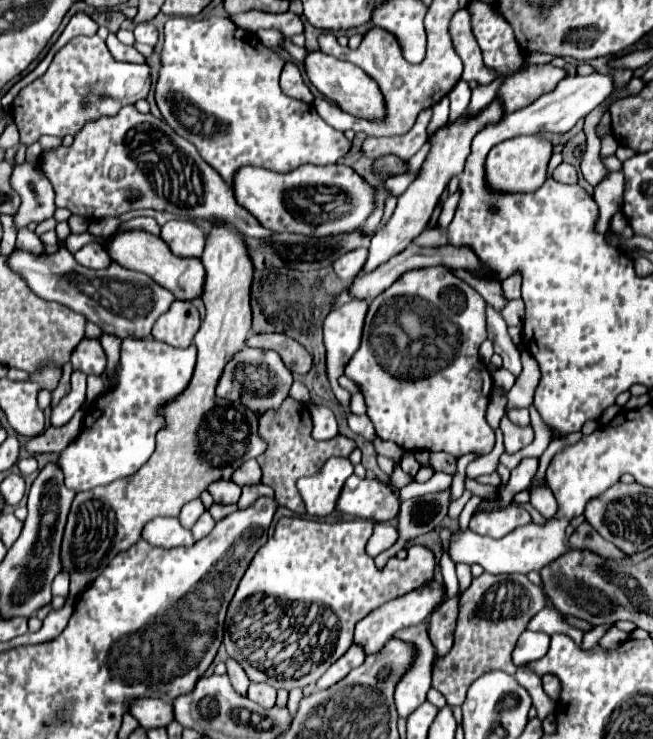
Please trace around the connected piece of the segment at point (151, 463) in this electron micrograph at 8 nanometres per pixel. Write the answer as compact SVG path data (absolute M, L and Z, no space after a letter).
M219 224L207 238L201 256L205 268L201 294L205 318L193 338L197 366L187 390L165 406L167 428L159 430L153 456L131 478L77 492L73 500L61 546L61 562L63 570L71 574L73 596L83 594L115 554L131 548L141 538L141 530L149 520L157 516L179 516L181 506L199 498L211 482L231 478L235 468L245 460L257 458L267 450L267 442L257 432L257 414L253 410L227 408L215 396L225 364L233 354L243 350L251 330L249 286L253 280L253 264L241 236L243 234L233 226Z

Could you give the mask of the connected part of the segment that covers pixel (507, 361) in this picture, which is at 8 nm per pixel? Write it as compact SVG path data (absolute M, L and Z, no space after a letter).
M487 304L487 310L485 310L485 316L487 316L487 336L493 342L495 352L503 358L503 368L507 368L515 376L519 376L521 374L519 350L507 334L507 324L505 324L503 316L495 308L491 308L489 304Z

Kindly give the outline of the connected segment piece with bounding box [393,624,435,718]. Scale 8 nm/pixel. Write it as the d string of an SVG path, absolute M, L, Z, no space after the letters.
M417 624L407 630L397 632L393 638L403 640L407 644L413 644L415 656L413 666L403 674L401 682L395 686L395 706L399 716L407 718L417 706L425 702L425 694L431 688L431 666L435 658L435 646L429 640L427 626Z

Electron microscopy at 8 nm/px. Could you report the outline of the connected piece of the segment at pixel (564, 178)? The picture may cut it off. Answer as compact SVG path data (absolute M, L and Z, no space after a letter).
M567 162L559 164L559 166L553 170L551 176L553 176L557 182L563 182L563 184L577 184L577 172L575 172L575 168L573 168L571 164L567 164Z

